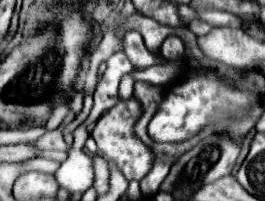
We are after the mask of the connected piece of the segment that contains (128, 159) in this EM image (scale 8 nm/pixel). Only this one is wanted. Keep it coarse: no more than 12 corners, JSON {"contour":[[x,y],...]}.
{"contour":[[134,95],[102,113],[90,133],[128,181],[146,177],[154,151],[134,135]]}

